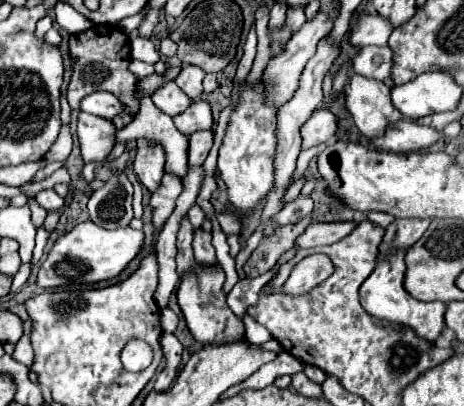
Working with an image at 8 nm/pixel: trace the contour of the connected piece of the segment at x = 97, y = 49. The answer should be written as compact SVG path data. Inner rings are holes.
M93 26L85 32L73 34L69 38L69 52L71 56L77 56L77 64L71 76L67 100L73 110L73 116L79 112L79 102L85 98L85 94L97 92L97 90L107 90L115 94L127 108L129 114L135 116L139 112L139 102L133 98L135 90L135 76L129 72L129 48L125 46L125 34L117 26Z

